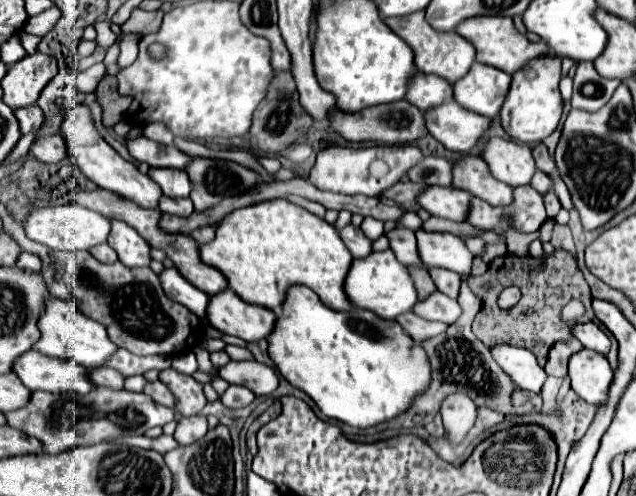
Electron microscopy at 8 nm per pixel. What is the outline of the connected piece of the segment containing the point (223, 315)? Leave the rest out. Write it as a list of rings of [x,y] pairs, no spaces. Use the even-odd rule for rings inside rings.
[[[226,289],[210,299],[208,321],[218,331],[252,343],[274,331],[276,315],[266,307],[244,303],[232,289]]]

